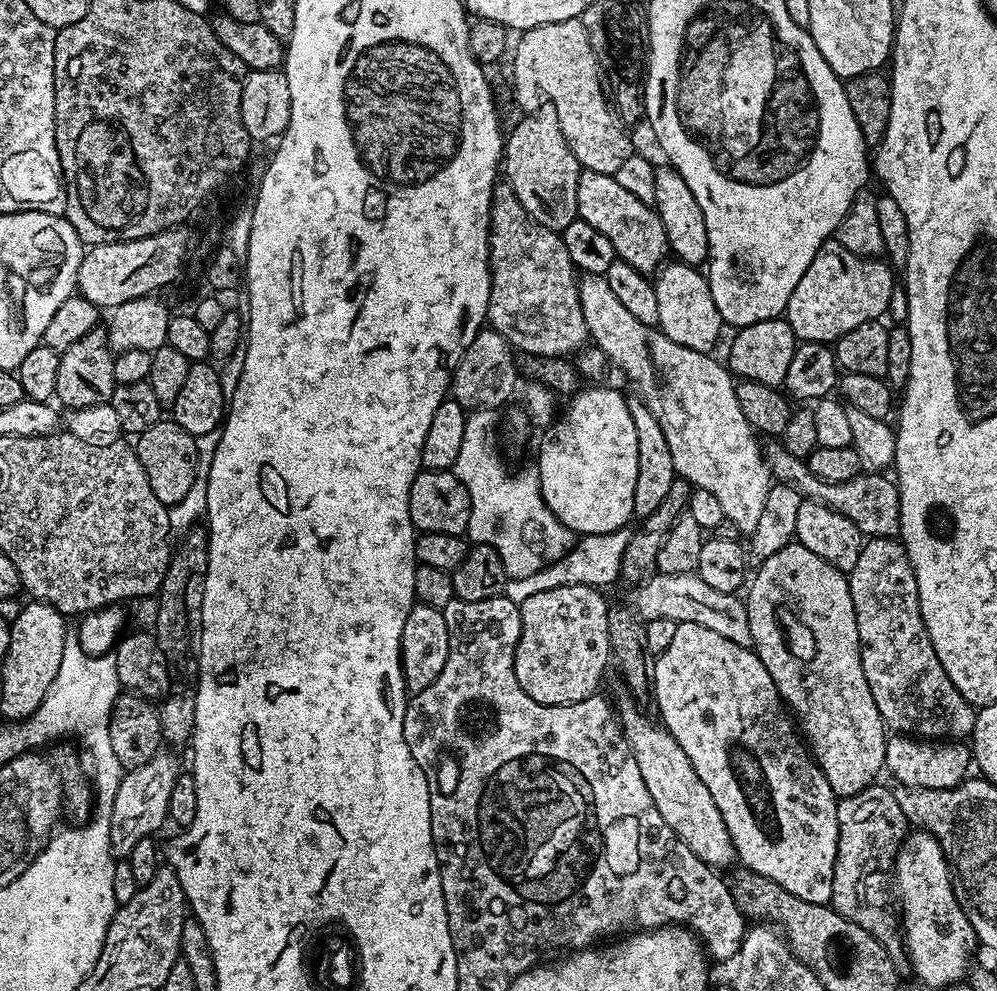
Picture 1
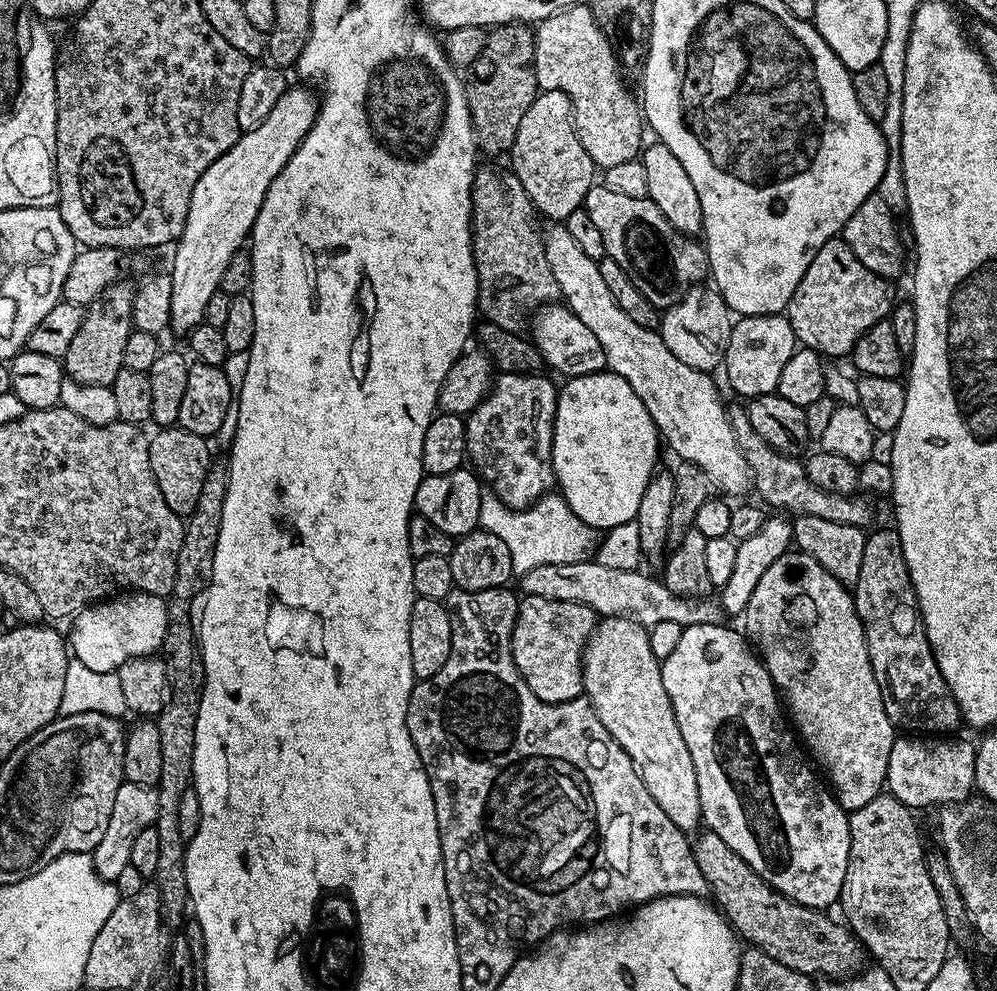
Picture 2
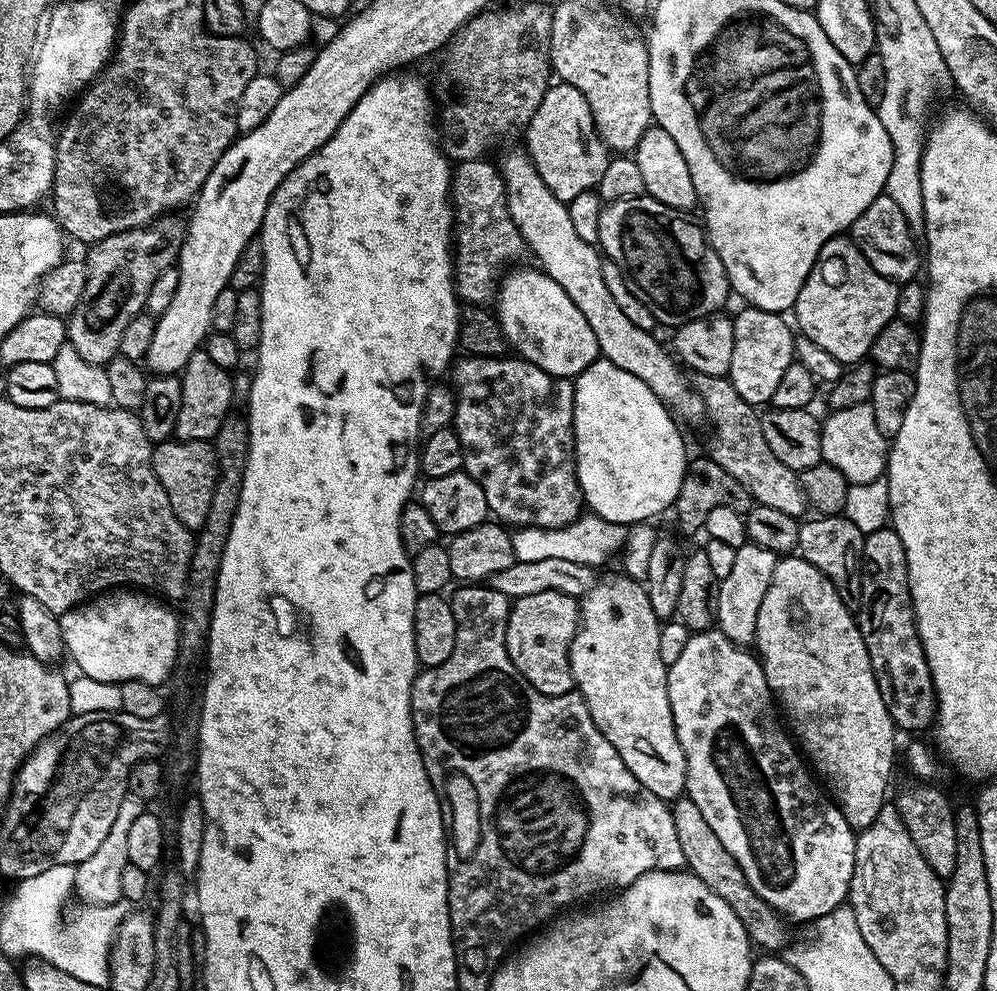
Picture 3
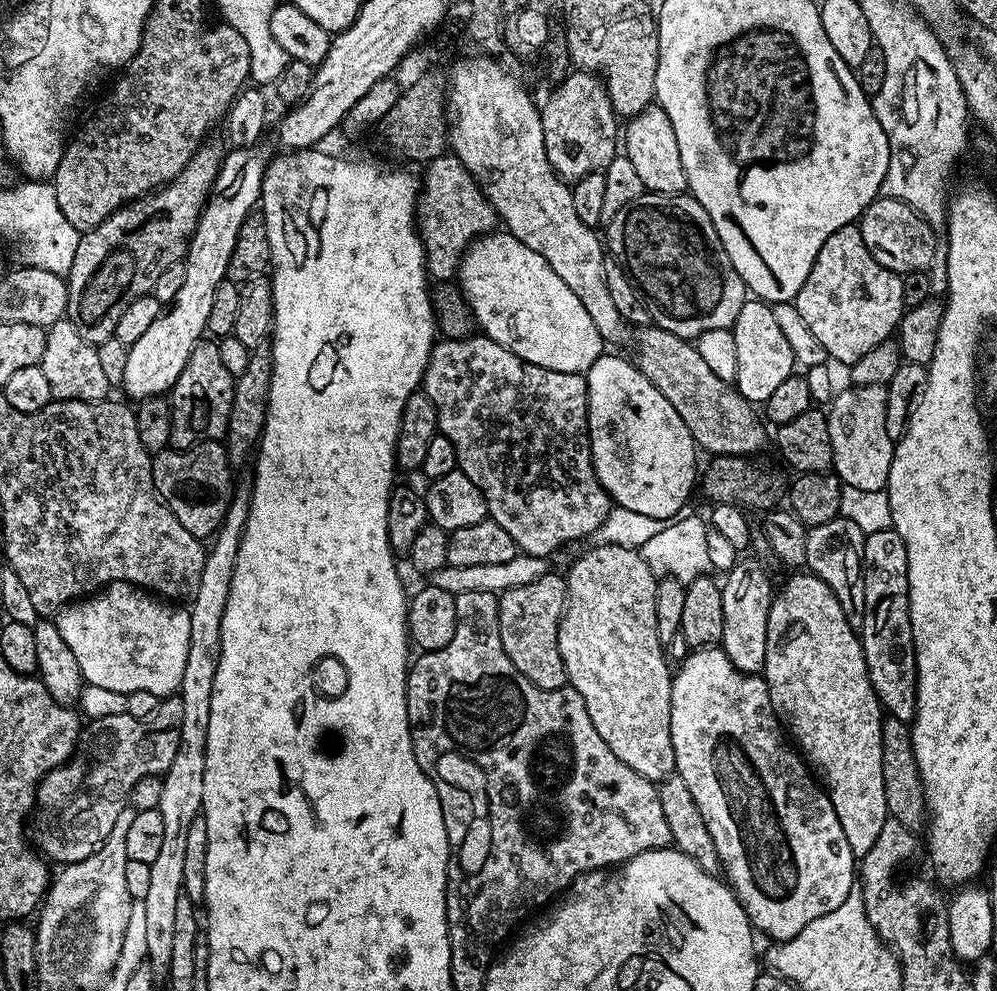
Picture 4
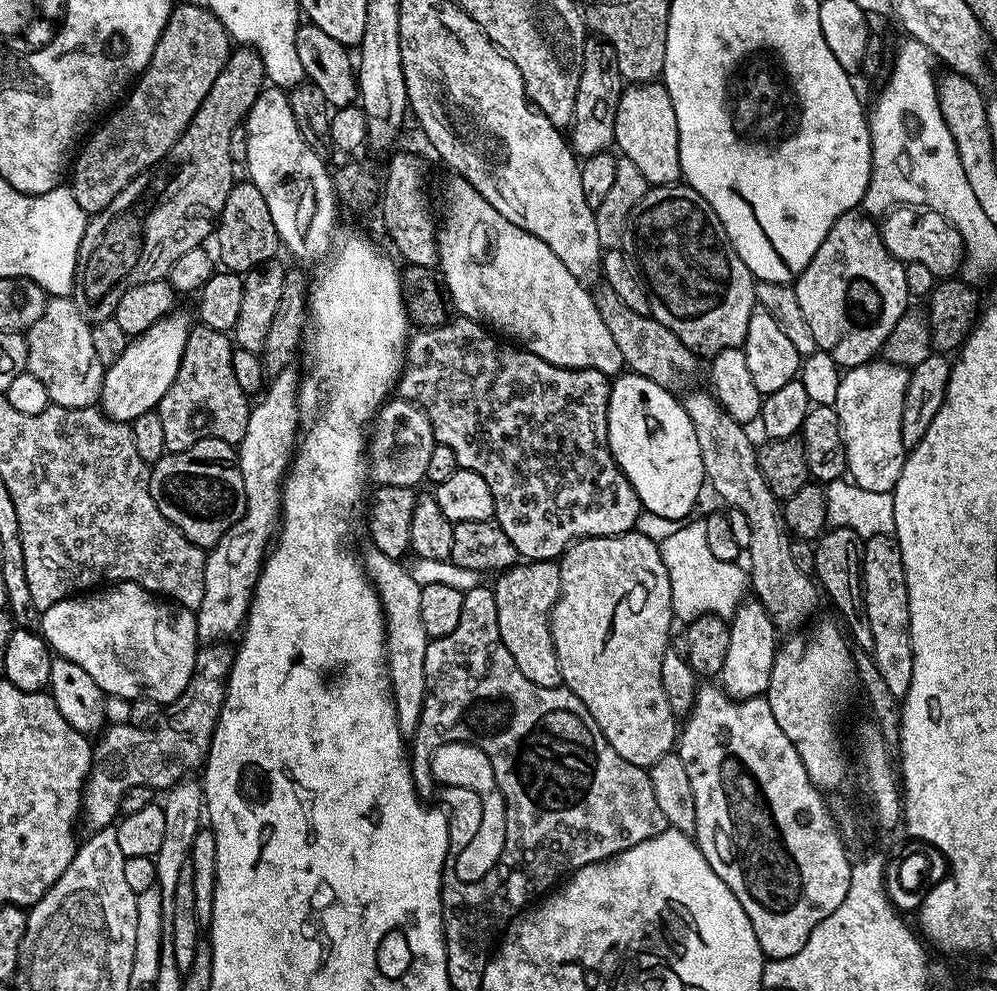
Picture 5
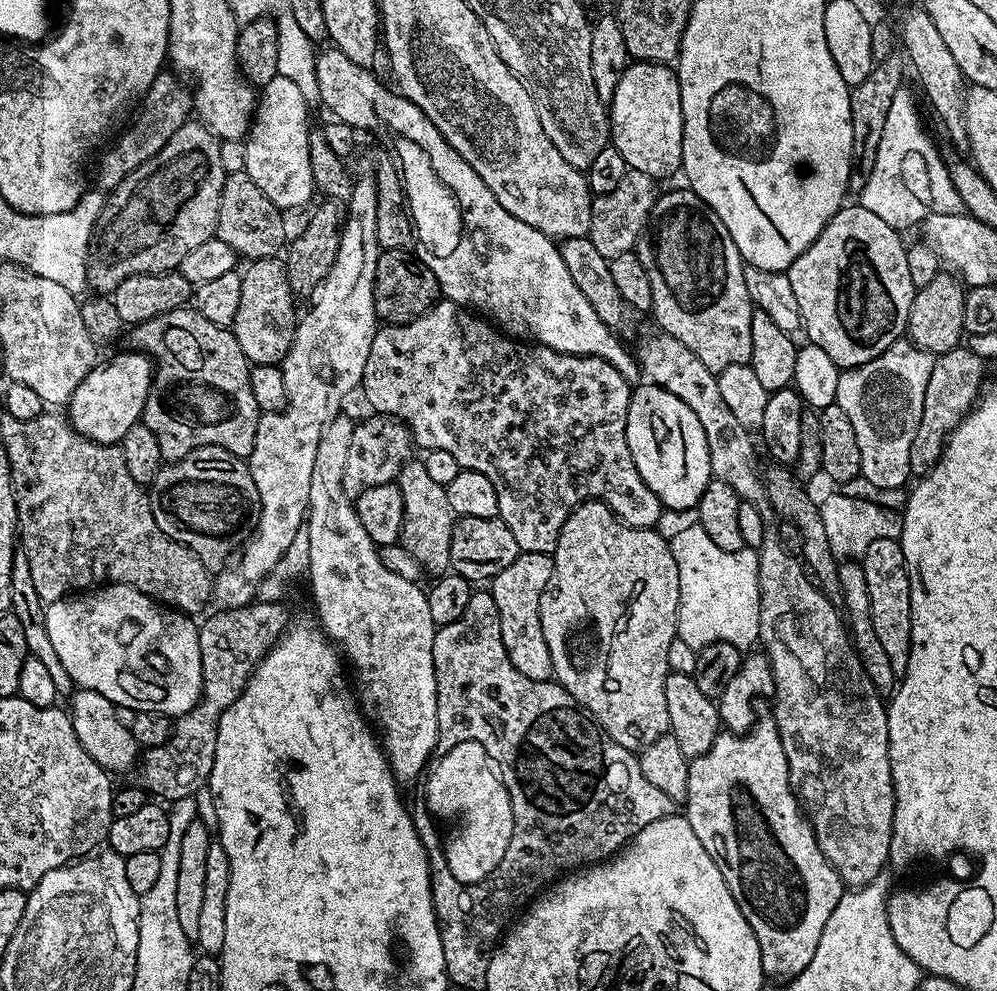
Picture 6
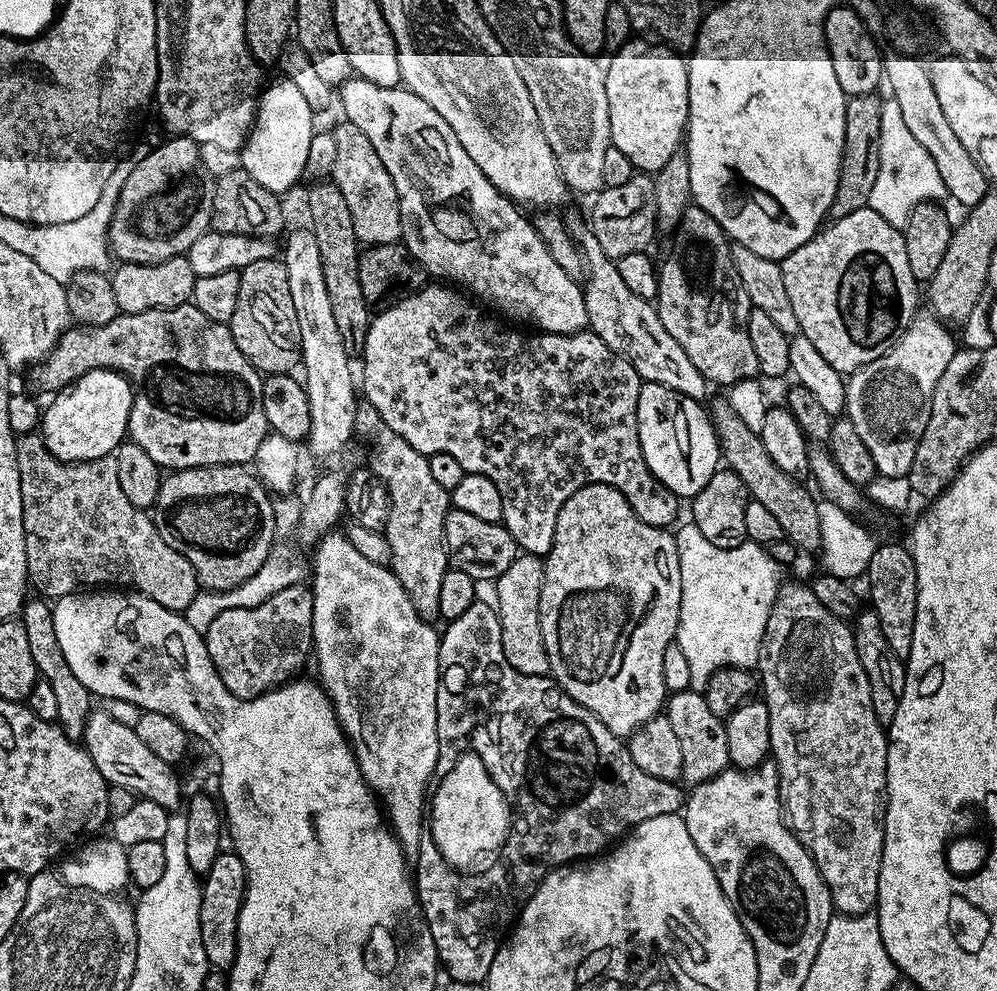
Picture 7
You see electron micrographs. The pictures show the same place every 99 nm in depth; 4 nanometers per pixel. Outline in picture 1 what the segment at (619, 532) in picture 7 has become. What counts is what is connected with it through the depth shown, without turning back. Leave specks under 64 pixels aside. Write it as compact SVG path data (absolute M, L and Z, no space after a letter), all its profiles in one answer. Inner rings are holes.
M627 699L621 702L620 708L618 704L618 719L638 762L638 770L642 770L642 782L646 782L646 790L650 790L654 806L658 806L658 814L662 814L666 826L670 826L677 840L690 846L692 853L703 864L713 870L725 870L728 867L731 869L731 864L735 865L738 860L736 848L726 830L726 822L722 822L718 806L714 806L714 798L710 798L710 790L706 790L706 782L698 778L698 770L694 770L690 758L686 758L686 750L678 746L667 728L655 728L636 709L637 701Z

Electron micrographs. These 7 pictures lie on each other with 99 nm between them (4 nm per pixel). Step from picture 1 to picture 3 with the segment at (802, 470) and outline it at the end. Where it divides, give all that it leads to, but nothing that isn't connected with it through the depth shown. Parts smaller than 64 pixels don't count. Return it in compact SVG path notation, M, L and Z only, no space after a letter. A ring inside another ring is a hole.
M697 372L691 377L690 384L704 403L707 423L712 423L712 441L707 452L711 460L718 462L730 478L738 478L756 504L782 510L795 518L803 517L803 512L809 511L810 505L800 485L800 477L790 470L790 466L782 466L782 462L774 458L770 446L766 446L760 412L753 404L746 402L738 390L734 390L727 376L707 376Z

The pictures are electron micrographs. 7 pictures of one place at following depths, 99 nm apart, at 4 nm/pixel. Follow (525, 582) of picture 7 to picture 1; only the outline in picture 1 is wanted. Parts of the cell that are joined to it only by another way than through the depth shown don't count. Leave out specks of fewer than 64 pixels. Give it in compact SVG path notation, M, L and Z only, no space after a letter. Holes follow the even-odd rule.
M579 584L578 586L558 586L554 590L542 590L542 594L530 594L526 602L520 605L520 637L518 646L514 654L514 674L518 678L518 686L526 690L530 698L539 704L573 704L582 702L588 696L597 695L600 679L604 676L604 667L610 664L610 649L608 647L608 610L609 601L604 601L605 593L599 588L591 588L588 584Z

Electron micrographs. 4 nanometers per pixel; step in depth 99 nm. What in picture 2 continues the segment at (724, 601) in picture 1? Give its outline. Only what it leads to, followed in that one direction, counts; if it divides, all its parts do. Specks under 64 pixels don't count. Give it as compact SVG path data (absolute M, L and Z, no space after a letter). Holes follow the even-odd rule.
M594 558L569 564L536 566L534 570L519 577L519 591L524 596L550 598L558 602L582 602L593 608L601 617L624 616L644 625L647 629L658 622L678 622L683 626L690 624L723 624L726 613L712 598L693 598L674 594L664 584L663 579L647 576L644 570L613 570L602 566Z

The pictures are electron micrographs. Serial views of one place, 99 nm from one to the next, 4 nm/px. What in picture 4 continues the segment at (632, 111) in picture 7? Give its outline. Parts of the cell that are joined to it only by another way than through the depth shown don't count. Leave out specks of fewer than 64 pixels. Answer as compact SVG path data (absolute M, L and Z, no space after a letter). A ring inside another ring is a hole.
M653 102L647 104L637 116L631 117L622 128L622 148L634 162L645 189L649 192L661 192L667 196L680 194L687 189L686 170L682 170L682 154L678 154L678 138L674 138L674 126L666 118L666 110Z

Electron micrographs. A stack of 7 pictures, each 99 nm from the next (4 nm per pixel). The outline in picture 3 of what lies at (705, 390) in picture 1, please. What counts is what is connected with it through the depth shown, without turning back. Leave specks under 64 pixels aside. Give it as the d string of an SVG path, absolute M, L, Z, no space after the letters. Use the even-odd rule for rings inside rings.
M527 151L510 153L504 161L499 161L498 167L504 176L510 218L514 218L514 226L518 226L527 251L540 259L538 264L543 272L554 278L554 282L558 282L558 286L570 294L570 302L582 310L586 322L590 322L590 330L594 330L594 338L598 338L600 356L614 362L614 366L622 366L622 370L630 370L634 378L642 378L642 382L646 382L646 386L658 394L677 421L685 425L703 421L706 416L704 403L695 388L690 386L689 377L684 377L685 369L677 363L669 349L668 353L655 340L657 337L653 333L634 326L634 322L622 314L618 302L614 302L610 290L606 290L606 278L602 278L600 265L601 253L593 245L582 242L582 238L574 231L567 203L550 194L550 186L542 182Z

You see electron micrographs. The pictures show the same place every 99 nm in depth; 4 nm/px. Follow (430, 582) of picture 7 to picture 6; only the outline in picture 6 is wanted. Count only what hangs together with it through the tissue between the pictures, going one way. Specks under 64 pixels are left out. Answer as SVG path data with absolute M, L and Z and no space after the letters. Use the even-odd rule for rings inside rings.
M423 462L405 464L399 474L398 483L404 503L404 521L399 544L410 550L414 558L418 558L418 562L429 577L445 575L450 568L450 534L454 523L447 487L430 478L430 473L426 471Z

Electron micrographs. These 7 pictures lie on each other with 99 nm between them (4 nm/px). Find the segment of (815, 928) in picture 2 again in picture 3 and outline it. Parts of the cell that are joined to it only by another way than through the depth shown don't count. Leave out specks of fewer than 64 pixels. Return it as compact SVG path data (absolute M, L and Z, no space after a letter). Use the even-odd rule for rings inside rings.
M687 794L679 800L671 801L670 807L674 818L674 831L678 833L678 842L682 845L687 871L702 878L702 882L706 882L706 886L710 886L710 890L714 890L714 894L718 894L718 898L722 898L722 902L726 902L726 906L730 906L730 910L738 914L748 939L757 949L764 948L760 950L768 954L779 953L789 943L789 925L785 917L775 912L762 898L758 898L758 894L754 894L754 886L746 882L746 874L742 874L742 866L734 862L734 854L730 854L726 846L722 846L718 834L714 834L710 822L706 822L706 817L702 815L702 810L694 806Z

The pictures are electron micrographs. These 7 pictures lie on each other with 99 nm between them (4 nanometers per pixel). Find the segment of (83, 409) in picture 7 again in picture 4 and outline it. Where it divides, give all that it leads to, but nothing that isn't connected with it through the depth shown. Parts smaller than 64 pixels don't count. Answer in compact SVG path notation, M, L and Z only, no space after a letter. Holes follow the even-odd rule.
M256 146L232 148L225 155L224 164L204 204L198 226L188 241L188 255L182 261L186 270L182 290L178 290L171 304L161 311L158 318L154 318L146 334L142 334L142 338L138 338L138 342L129 347L122 391L134 398L133 401L139 402L146 397L169 393L182 372L182 366L186 366L186 358L190 358L194 346L205 335L210 309L214 306L214 294L227 277L234 242L238 240L238 230L242 230L242 222L253 215L255 208L252 207L260 204L264 171L270 163L269 157L264 157L260 150Z

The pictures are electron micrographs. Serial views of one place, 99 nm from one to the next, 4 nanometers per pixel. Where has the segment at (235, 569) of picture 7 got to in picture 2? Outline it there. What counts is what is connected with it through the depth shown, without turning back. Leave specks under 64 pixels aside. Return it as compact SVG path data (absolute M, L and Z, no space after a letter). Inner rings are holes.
M173 426L171 428L160 428L157 431L157 436L154 435L148 441L148 449L150 450L150 470L154 470L154 482L158 482L158 490L162 490L162 498L166 498L166 506L170 506L170 510L174 510L174 514L181 518L187 518L190 513L194 510L194 506L198 503L198 494L202 494L202 482L206 482L208 477L208 470L210 465L213 463L213 453L208 450L208 442L205 437L199 436L198 434L190 434L190 430L179 426Z

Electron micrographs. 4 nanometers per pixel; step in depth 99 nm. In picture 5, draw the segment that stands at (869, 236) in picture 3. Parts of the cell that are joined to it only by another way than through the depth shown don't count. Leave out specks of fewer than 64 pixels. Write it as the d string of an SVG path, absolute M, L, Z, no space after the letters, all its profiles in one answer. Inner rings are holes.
M897 206L887 213L879 221L880 237L886 246L886 250L895 260L903 262L905 265L910 263L921 263L931 270L936 278L948 278L960 264L960 259L965 259L966 245L963 236L951 222L942 214L938 214L929 208L919 206Z

